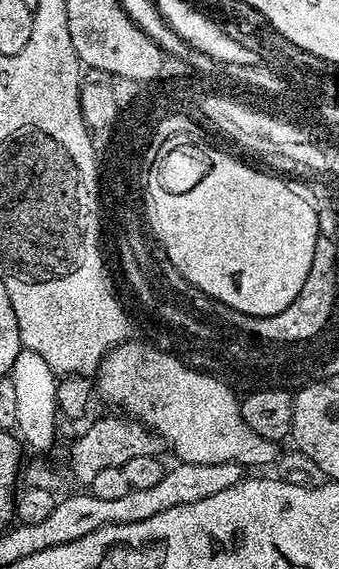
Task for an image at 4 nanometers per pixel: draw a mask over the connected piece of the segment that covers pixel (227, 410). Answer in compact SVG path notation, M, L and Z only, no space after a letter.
M126 340L113 347L101 360L95 375L96 393L102 394L113 406L125 406L124 413L143 426L152 428L158 439L173 449L174 459L187 464L227 464L234 462L242 468L249 466L269 466L276 463L279 453L278 443L263 440L247 425L241 415L239 394L229 387L223 377L208 374L192 368L176 353L158 350L144 341Z

